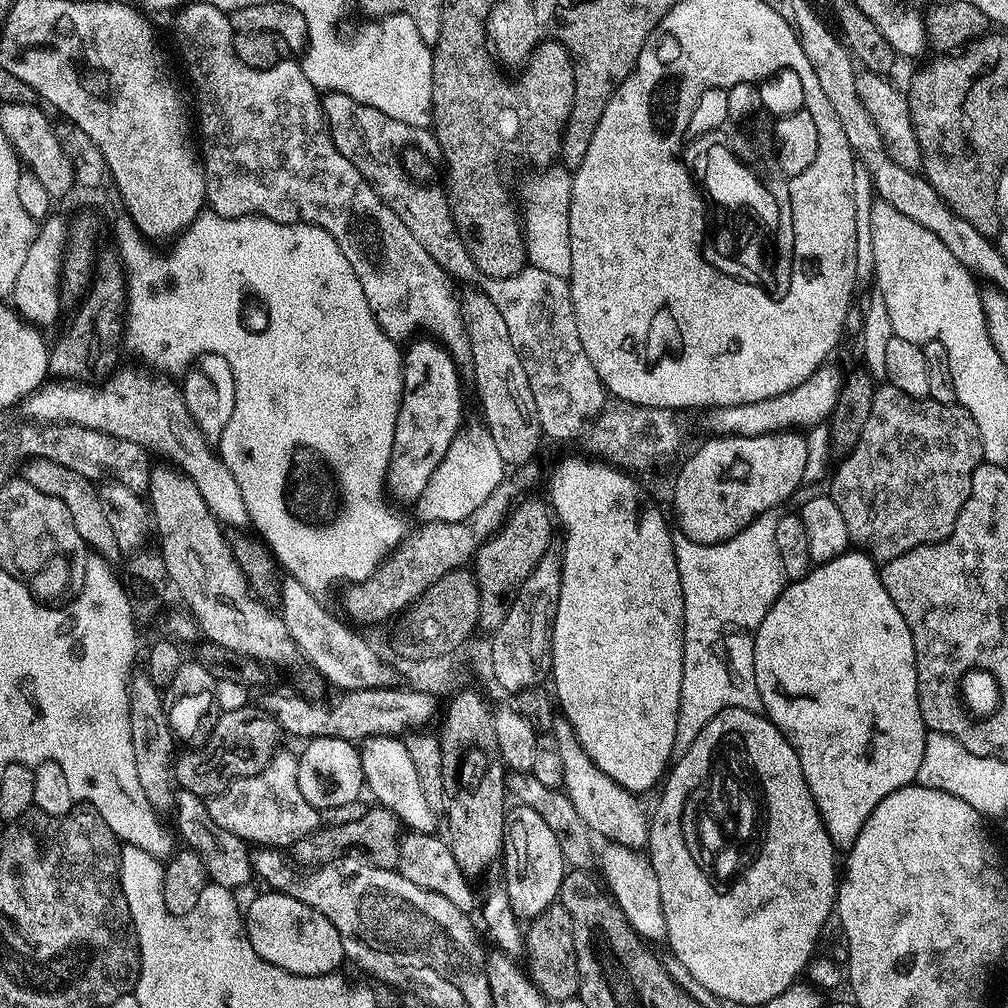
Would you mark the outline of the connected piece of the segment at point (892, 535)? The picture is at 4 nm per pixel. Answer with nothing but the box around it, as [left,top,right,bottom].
[830,382,984,562]

